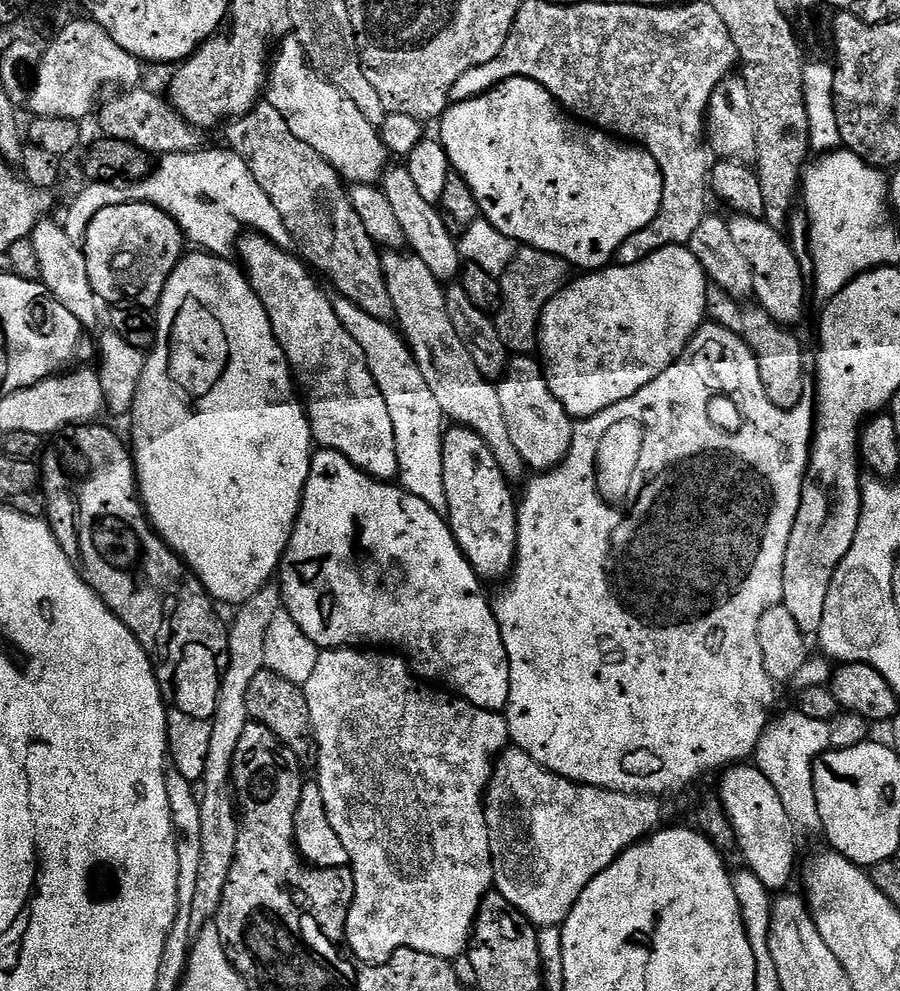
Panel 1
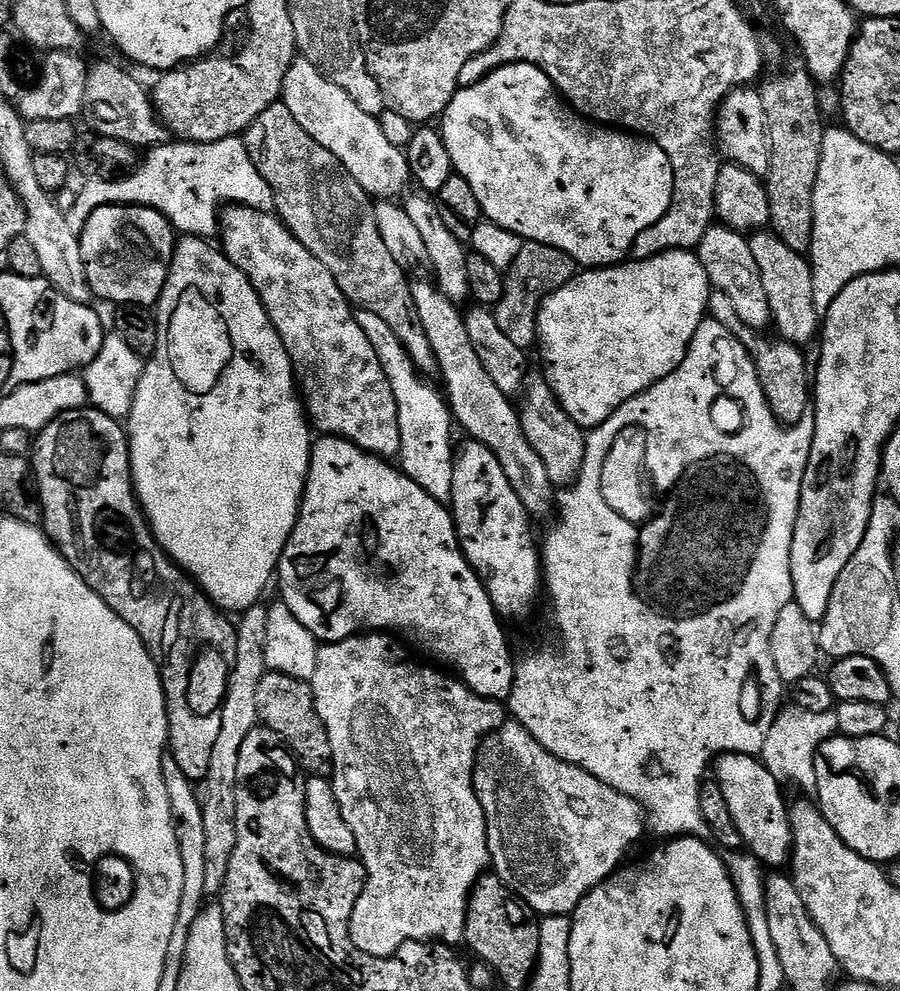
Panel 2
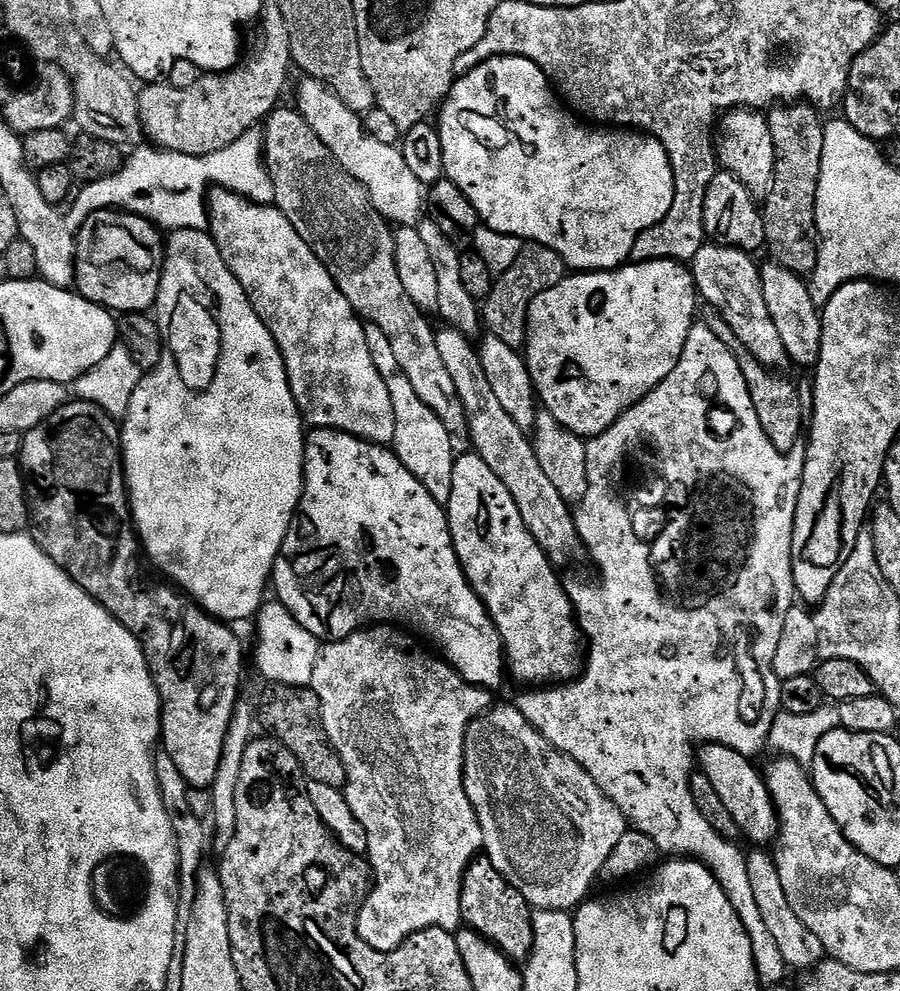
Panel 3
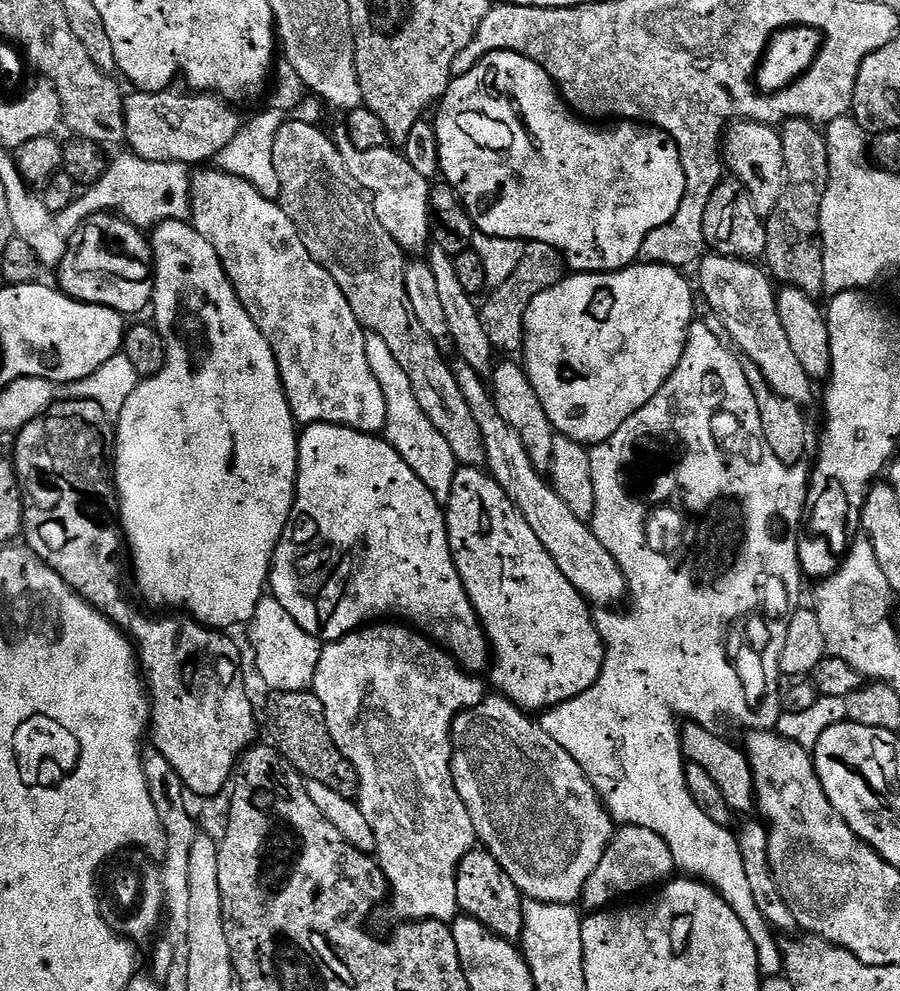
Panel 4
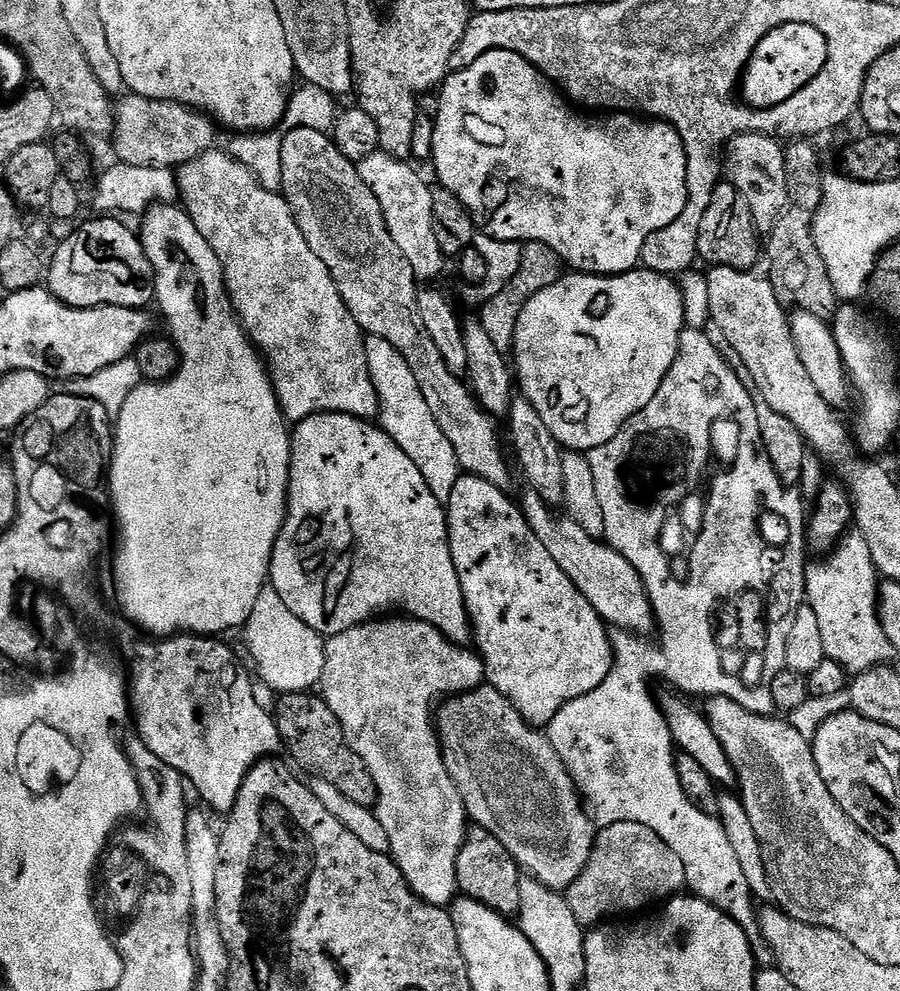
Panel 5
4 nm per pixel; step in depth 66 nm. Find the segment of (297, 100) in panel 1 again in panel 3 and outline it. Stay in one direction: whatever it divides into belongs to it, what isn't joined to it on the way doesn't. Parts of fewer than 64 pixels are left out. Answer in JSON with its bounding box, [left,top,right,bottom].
[300,86,426,226]

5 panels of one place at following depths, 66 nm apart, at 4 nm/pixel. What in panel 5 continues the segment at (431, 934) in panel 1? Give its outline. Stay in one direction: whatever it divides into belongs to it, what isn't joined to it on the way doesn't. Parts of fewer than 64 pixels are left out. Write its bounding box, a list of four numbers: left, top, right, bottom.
[318,618,486,905]

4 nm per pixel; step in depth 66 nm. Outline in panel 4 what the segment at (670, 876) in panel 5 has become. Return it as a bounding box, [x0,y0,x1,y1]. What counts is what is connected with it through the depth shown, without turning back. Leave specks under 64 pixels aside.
[580,824,676,910]

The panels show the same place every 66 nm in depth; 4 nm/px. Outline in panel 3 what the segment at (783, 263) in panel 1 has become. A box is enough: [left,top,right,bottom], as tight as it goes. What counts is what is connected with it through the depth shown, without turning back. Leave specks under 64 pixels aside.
[760,262,822,365]

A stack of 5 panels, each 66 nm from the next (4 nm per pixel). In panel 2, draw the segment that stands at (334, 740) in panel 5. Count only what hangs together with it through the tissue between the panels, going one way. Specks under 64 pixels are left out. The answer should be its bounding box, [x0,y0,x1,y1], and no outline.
[256,672,330,778]

